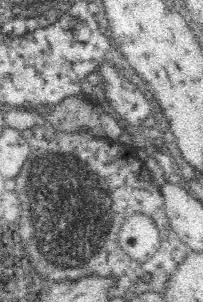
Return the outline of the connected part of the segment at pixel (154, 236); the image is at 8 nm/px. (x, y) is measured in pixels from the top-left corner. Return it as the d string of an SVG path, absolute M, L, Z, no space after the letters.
M142 214L126 216L118 235L124 252L138 262L150 260L158 252L162 240L153 219Z

